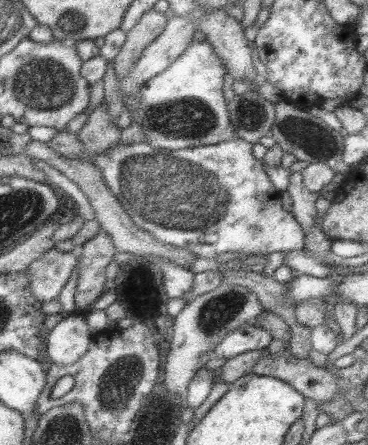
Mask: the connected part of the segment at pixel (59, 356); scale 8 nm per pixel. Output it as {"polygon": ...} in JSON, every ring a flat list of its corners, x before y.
{"polygon":[[76,311,63,316,47,332,46,356,55,365,69,365,77,361,91,341,85,313]]}

